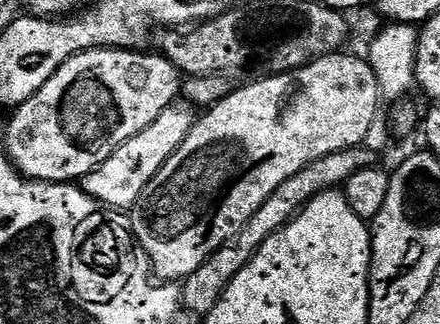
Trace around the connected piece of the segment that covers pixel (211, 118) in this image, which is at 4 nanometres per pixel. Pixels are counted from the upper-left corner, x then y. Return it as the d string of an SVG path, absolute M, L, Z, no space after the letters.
M346 52L329 53L314 61L309 61L304 67L294 69L291 73L266 75L258 79L262 81L254 81L251 85L244 86L243 89L235 88L223 101L209 106L203 112L206 113L203 117L199 116L195 120L192 131L184 139L184 143L180 143L180 147L174 152L172 159L168 159L168 163L164 163L164 167L160 167L156 179L152 179L152 183L148 183L148 187L144 187L140 199L128 213L130 232L134 234L139 249L146 252L151 270L159 282L185 282L186 278L192 276L210 256L216 251L220 251L220 247L227 245L241 231L244 223L248 223L248 219L252 219L252 215L256 215L256 211L260 211L260 207L264 207L264 199L272 196L280 187L280 183L288 183L288 179L292 179L292 175L296 175L298 171L304 171L304 167L316 163L316 159L324 159L324 155L359 148L365 142L366 136L375 132L374 120L378 117L378 101L380 102L376 71L371 67L369 60L362 58L361 61L360 58L353 57L352 54Z

